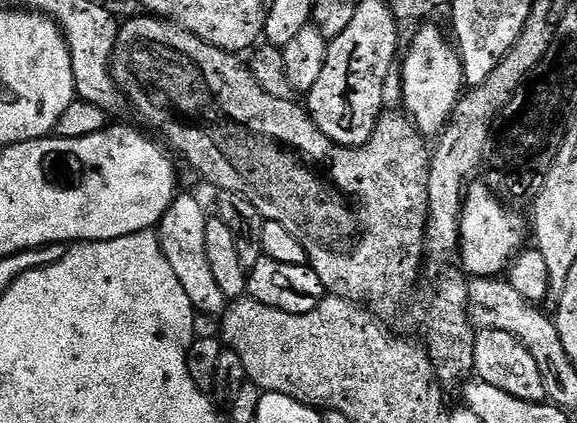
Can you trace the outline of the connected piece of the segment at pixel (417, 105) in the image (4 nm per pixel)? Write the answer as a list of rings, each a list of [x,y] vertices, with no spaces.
[[[426,23],[414,37],[402,61],[403,106],[426,137],[437,136],[451,120],[453,107],[464,91],[464,71],[459,50],[436,25]]]

